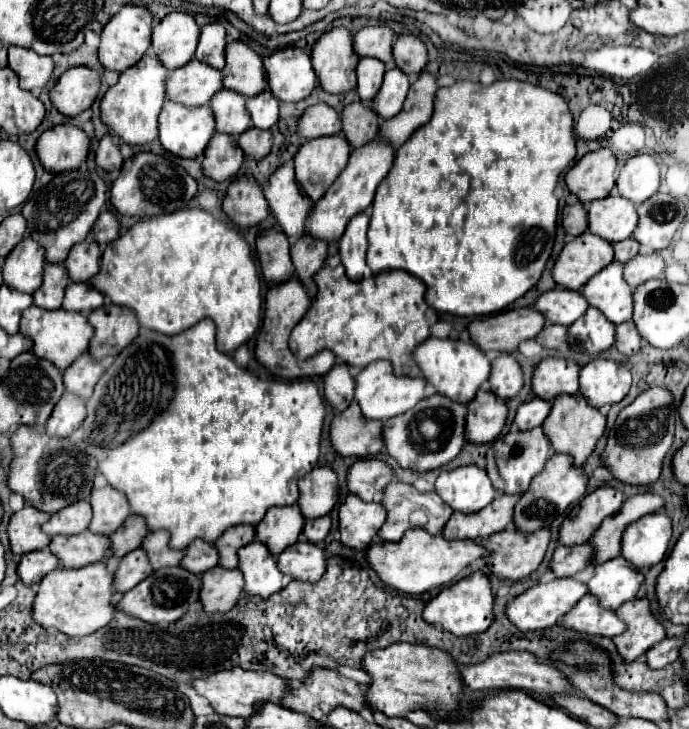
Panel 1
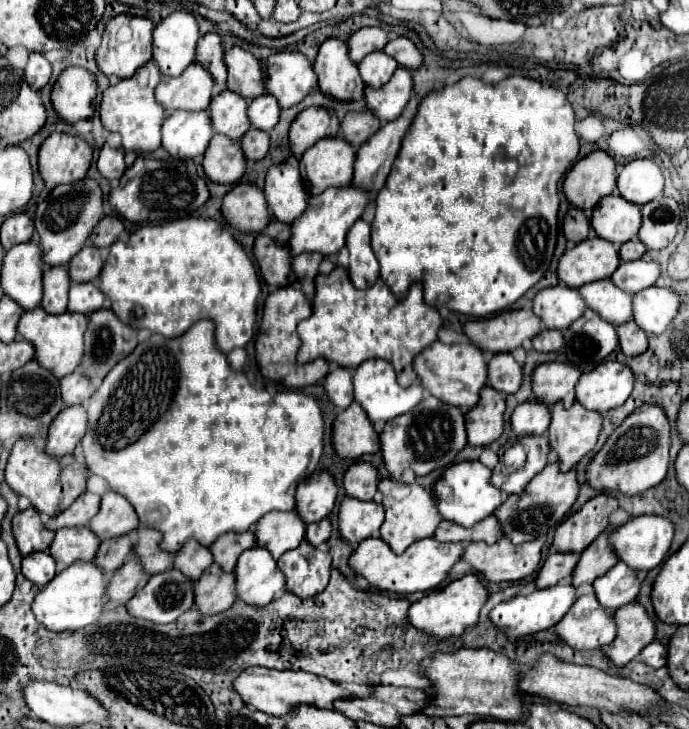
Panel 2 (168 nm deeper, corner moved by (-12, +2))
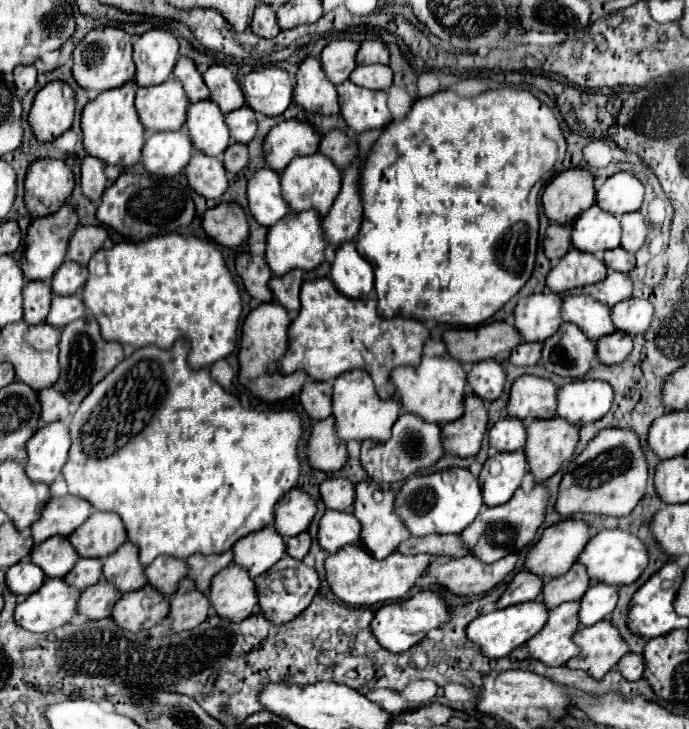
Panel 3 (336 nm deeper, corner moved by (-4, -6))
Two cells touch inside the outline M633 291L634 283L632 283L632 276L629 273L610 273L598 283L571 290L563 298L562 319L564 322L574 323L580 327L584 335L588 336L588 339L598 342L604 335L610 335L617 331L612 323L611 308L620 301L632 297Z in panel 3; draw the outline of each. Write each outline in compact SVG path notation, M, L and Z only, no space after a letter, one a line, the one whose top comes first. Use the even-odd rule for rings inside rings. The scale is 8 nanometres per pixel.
M614 272L598 283L571 290L569 294L588 295L612 308L620 301L632 297L633 291L632 276L629 273Z
M567 294L563 298L562 319L574 323L591 341L617 331L611 318L611 307L584 294Z

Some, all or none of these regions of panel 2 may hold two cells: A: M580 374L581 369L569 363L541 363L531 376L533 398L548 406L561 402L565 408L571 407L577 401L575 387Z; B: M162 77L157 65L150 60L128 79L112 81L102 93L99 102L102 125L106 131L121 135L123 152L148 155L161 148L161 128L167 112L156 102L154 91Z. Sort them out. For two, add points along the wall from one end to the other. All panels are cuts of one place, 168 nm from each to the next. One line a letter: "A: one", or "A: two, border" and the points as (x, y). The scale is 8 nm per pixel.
A: one
B: one

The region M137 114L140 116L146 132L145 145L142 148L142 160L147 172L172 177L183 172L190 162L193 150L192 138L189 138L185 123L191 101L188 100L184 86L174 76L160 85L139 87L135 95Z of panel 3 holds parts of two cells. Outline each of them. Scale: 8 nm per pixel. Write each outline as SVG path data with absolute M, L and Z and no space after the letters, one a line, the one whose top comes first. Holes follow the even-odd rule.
M174 76L160 85L139 87L135 95L137 114L146 133L185 128L191 101Z
M185 128L146 133L141 163L151 174L172 177L185 170L193 150Z

